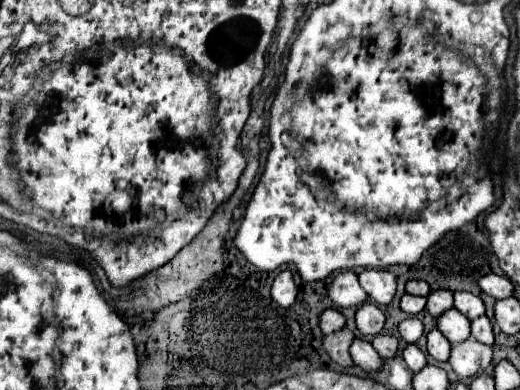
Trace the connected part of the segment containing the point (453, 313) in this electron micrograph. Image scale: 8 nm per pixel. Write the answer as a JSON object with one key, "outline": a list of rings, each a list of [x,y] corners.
{"outline":[[[448,309],[448,313],[444,313],[436,325],[452,345],[458,345],[470,337],[470,319],[464,317],[458,309]]]}

